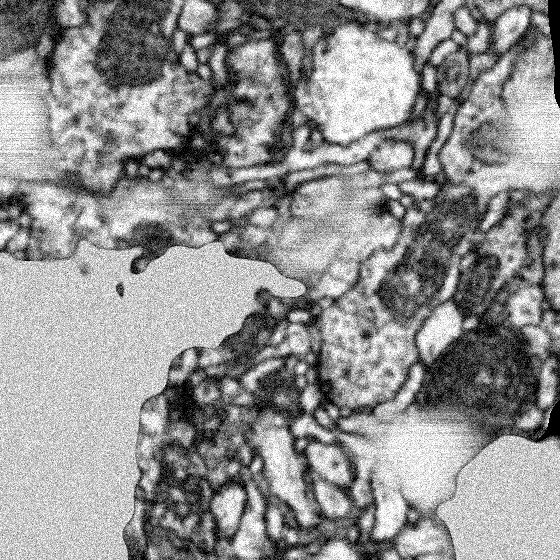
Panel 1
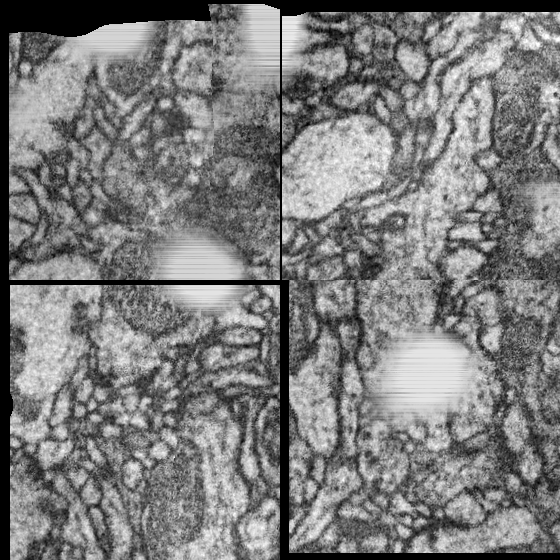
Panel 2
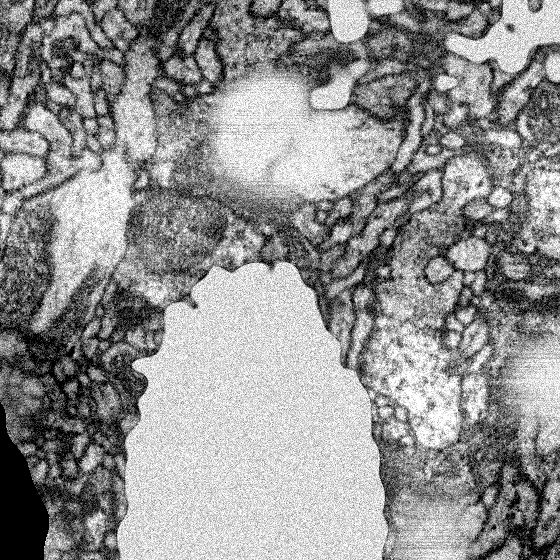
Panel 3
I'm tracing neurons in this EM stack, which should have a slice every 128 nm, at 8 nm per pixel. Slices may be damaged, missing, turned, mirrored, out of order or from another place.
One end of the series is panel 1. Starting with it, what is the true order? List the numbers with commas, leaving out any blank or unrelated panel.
1, 2, 3

